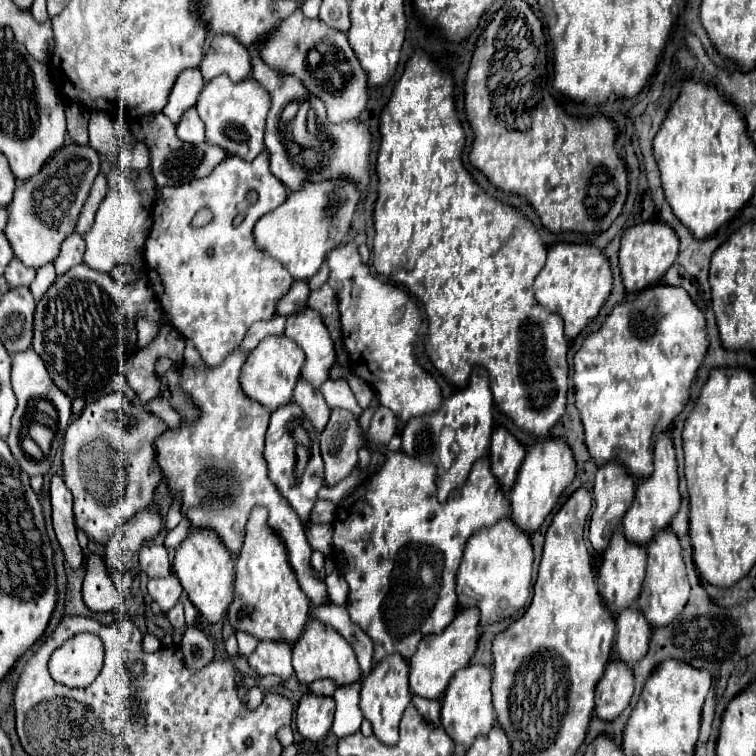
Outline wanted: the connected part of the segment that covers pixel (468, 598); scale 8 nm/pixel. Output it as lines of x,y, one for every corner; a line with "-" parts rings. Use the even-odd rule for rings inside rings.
503,518
495,526
479,530
467,542
463,562
457,570
457,604
459,608
479,608
479,628
485,630
491,624
515,616
527,604
531,570
533,548
529,536
509,518

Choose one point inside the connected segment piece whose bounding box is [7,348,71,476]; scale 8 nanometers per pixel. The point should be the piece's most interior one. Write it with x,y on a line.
31,381

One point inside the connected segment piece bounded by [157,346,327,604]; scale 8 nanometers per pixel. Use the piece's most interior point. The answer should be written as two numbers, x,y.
215,463

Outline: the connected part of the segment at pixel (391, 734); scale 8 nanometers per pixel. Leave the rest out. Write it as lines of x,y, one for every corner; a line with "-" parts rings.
389,654
361,682
361,694
359,694
361,712
373,724
373,734
385,744
397,744
397,740
399,740
399,720
413,696
409,692
407,676
409,676
407,662
397,654

